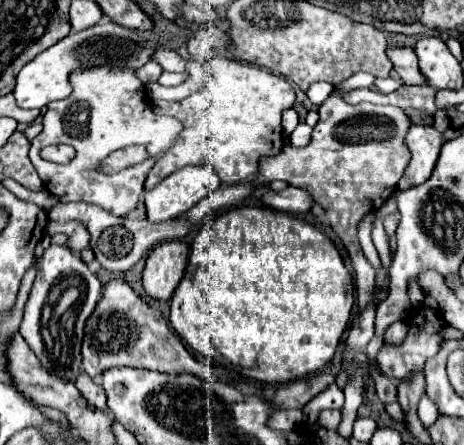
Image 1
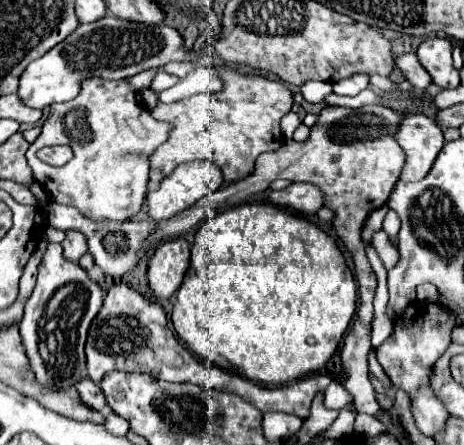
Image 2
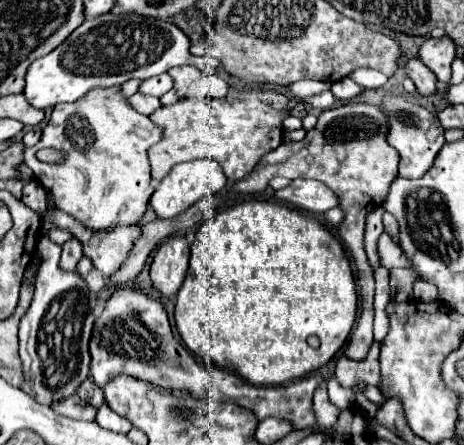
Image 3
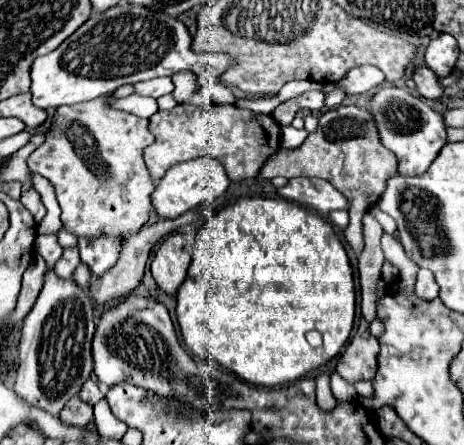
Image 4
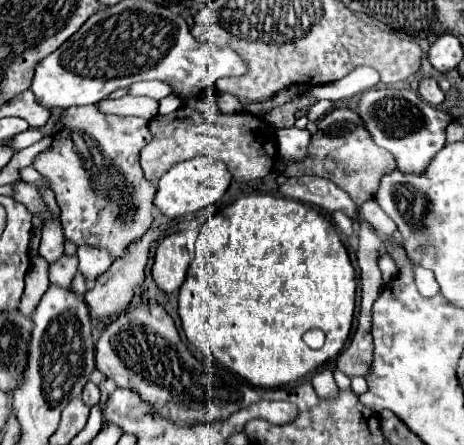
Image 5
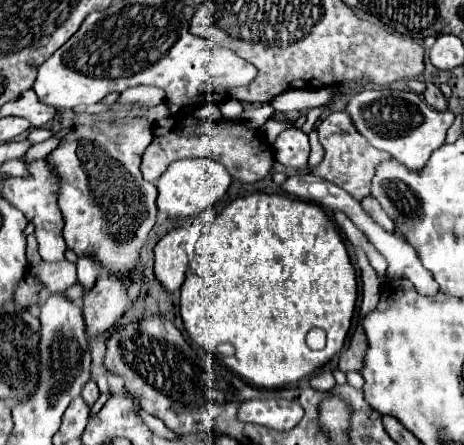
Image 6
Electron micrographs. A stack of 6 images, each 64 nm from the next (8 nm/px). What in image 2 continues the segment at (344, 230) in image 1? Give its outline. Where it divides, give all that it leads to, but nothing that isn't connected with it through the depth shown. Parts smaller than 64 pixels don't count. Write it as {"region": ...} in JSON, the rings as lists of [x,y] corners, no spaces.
{"region":[[[326,106],[320,112],[318,122],[310,128],[310,136],[302,144],[298,144],[294,140],[286,140],[280,146],[280,150],[258,156],[254,172],[250,176],[246,176],[244,180],[238,180],[234,184],[228,184],[228,186],[204,196],[192,208],[188,208],[168,220],[160,220],[158,222],[160,228],[156,228],[156,236],[152,236],[152,240],[148,240],[148,244],[144,244],[144,248],[140,248],[138,260],[148,252],[148,248],[158,244],[160,240],[176,238],[182,232],[188,232],[192,226],[200,224],[202,212],[208,206],[222,208],[222,206],[240,204],[246,196],[264,192],[276,178],[286,178],[290,182],[314,182],[324,192],[326,202],[328,202],[326,206],[336,212],[332,226],[336,230],[336,234],[340,236],[340,240],[344,242],[346,250],[352,254],[354,266],[356,266],[360,306],[358,306],[358,316],[356,316],[352,328],[348,330],[348,334],[344,338],[344,348],[342,348],[342,368],[348,374],[344,388],[354,396],[356,412],[374,416],[380,410],[380,406],[374,398],[374,388],[368,380],[366,356],[372,348],[370,324],[372,324],[372,316],[374,316],[372,300],[376,294],[376,274],[368,262],[364,244],[360,240],[360,232],[362,232],[366,216],[372,210],[386,204],[396,180],[400,178],[400,172],[404,166],[404,152],[394,140],[398,124],[400,124],[400,116],[394,110],[384,108],[384,106],[362,106],[358,110]]]}

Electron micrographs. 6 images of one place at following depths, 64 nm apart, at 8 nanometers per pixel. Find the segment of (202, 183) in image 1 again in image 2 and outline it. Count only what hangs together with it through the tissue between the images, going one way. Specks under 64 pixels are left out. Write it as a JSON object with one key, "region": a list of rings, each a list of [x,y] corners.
{"region":[[[196,160],[196,162],[186,162],[186,164],[180,164],[172,170],[170,176],[166,176],[160,184],[158,190],[154,192],[148,192],[146,196],[146,202],[150,206],[150,218],[152,220],[166,220],[166,218],[172,218],[174,214],[190,208],[196,200],[200,200],[202,196],[218,190],[220,186],[224,184],[224,176],[220,172],[220,168],[216,168],[214,162],[208,162],[208,160]]]}

